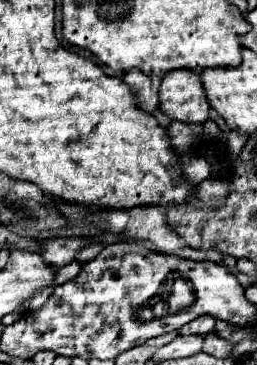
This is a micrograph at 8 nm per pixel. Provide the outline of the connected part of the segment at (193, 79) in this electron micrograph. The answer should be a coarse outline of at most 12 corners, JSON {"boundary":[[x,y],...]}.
{"boundary":[[198,71],[162,77],[160,109],[184,123],[208,119]]}

